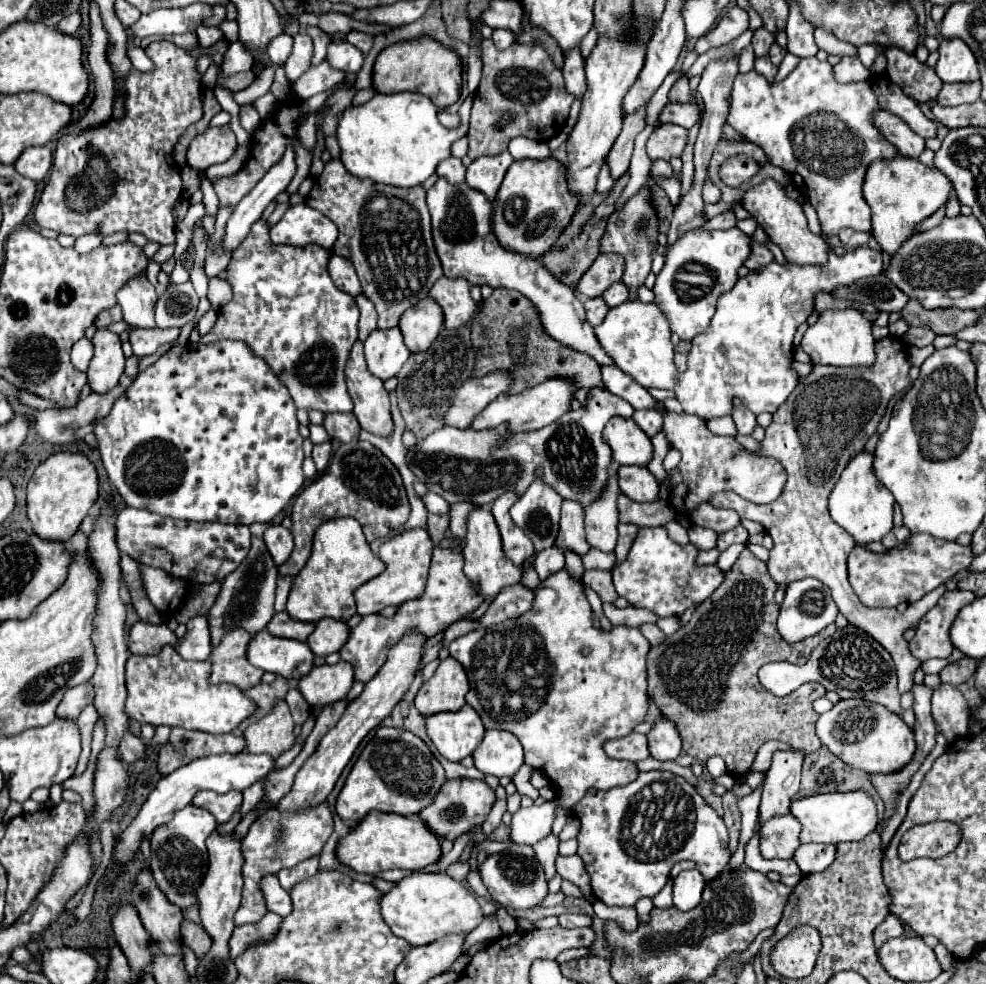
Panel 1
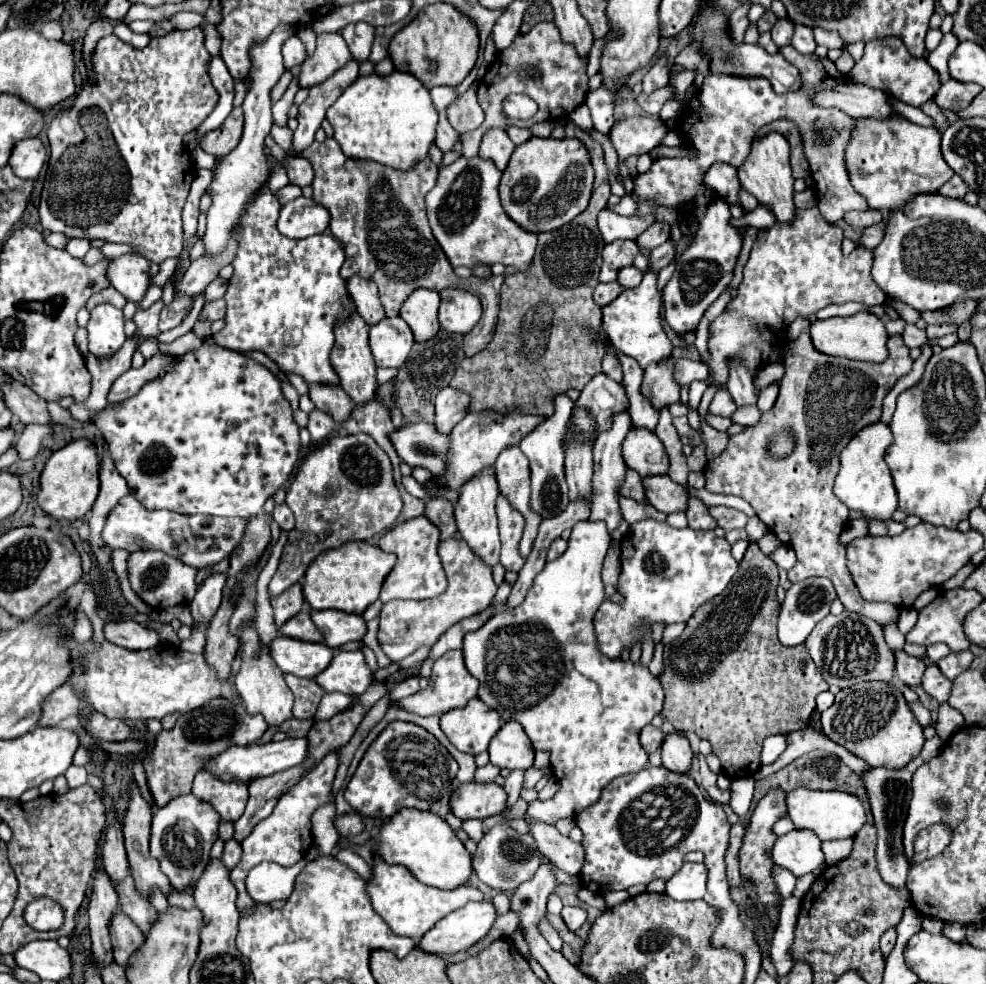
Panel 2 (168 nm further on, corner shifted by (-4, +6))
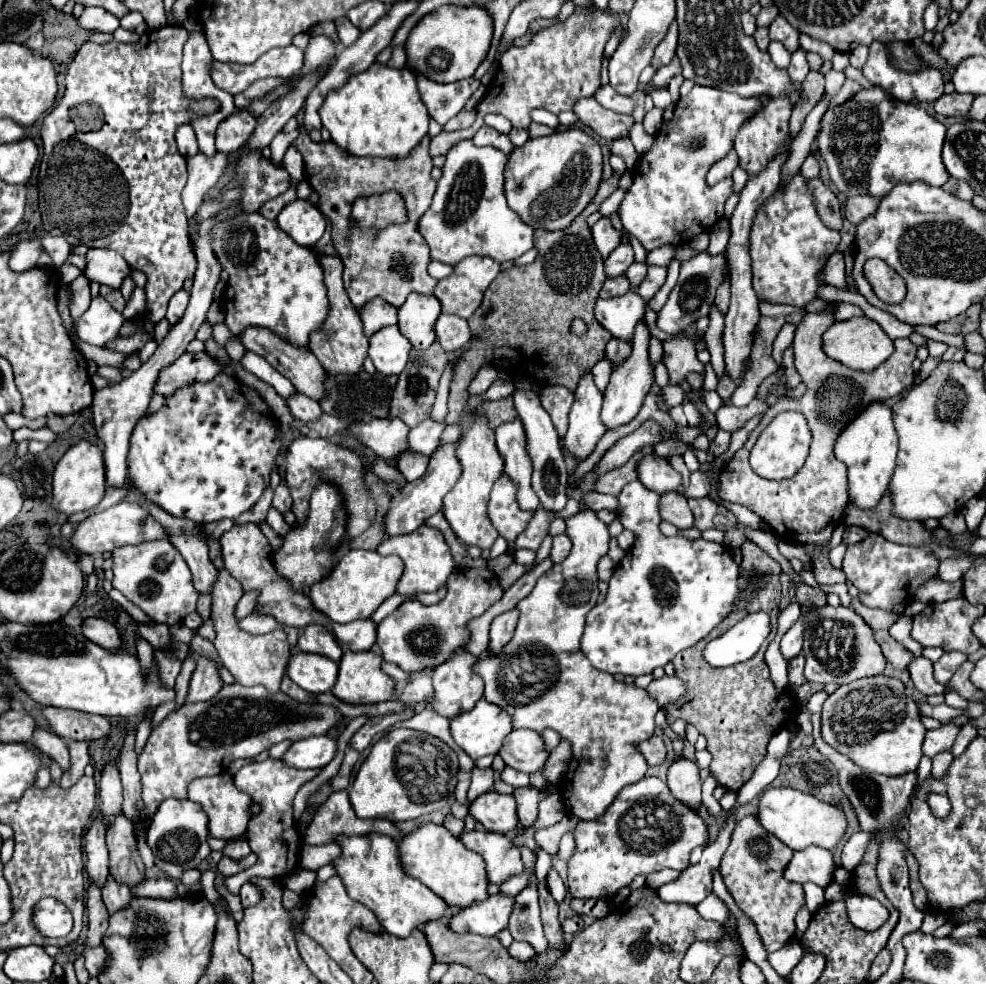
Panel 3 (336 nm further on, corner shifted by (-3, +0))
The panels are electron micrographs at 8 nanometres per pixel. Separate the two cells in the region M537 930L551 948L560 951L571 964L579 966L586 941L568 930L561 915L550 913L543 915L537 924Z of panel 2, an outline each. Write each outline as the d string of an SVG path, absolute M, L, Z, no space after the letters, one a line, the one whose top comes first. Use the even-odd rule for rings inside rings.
M550 913L546 915L551 924L554 925L554 928L556 928L559 936L562 937L563 945L560 949L562 956L564 956L566 960L569 960L571 964L579 966L581 963L582 949L586 941L582 940L582 938L578 937L574 932L571 932L571 930L568 930L561 915L553 915Z
M546 914L539 920L537 930L541 933L541 936L548 942L548 945L550 945L551 948L555 951L560 951L563 945L562 937L559 936L559 933L556 931L556 928L554 928L554 925L551 924Z

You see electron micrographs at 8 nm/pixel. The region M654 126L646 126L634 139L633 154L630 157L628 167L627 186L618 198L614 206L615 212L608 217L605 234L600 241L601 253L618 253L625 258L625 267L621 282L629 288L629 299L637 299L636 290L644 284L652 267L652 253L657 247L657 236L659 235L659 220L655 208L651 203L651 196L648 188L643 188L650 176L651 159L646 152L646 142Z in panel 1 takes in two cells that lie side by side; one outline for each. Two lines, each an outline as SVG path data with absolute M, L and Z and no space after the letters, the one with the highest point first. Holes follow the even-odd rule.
M646 126L634 139L633 154L630 157L630 166L627 171L627 186L624 187L624 191L618 198L619 200L616 201L615 211L619 211L625 204L625 201L635 196L644 187L646 180L651 178L649 173L652 162L646 152L645 144L653 131L654 126Z
M642 188L632 196L619 211L608 217L605 234L600 241L601 253L618 253L625 258L625 267L621 282L629 288L629 299L637 299L636 290L644 284L652 267L652 253L657 247L659 220L651 203L648 188Z

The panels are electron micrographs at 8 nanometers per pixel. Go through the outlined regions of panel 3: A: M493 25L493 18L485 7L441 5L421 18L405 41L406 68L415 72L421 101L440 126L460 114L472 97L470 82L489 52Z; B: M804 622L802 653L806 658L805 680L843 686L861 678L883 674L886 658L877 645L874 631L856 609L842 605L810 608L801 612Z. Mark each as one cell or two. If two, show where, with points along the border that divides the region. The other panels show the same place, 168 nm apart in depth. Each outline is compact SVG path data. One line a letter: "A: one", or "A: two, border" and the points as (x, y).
A: two, border (415, 72), (422, 73), (426, 77), (441, 83), (466, 78), (470, 80)
B: one

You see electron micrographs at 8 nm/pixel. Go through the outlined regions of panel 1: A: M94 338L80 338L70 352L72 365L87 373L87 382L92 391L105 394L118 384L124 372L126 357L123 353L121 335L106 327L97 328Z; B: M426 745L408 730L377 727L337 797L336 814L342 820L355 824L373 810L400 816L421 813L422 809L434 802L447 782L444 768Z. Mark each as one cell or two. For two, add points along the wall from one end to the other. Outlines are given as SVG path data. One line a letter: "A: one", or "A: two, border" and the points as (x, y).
A: two, border (91, 340), (92, 356), (87, 372)
B: one

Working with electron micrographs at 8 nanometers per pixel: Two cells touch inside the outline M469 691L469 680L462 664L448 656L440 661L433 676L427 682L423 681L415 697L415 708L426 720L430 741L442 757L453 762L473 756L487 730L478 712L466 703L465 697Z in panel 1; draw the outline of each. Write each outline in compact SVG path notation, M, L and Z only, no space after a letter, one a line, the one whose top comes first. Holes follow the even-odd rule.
M445 658L441 660L433 676L422 684L415 697L415 708L423 718L429 718L430 715L441 712L454 712L461 710L466 705L466 693L470 691L469 680L466 671L460 662L455 658Z
M469 704L454 712L430 715L425 720L430 741L442 757L453 762L473 756L487 730Z

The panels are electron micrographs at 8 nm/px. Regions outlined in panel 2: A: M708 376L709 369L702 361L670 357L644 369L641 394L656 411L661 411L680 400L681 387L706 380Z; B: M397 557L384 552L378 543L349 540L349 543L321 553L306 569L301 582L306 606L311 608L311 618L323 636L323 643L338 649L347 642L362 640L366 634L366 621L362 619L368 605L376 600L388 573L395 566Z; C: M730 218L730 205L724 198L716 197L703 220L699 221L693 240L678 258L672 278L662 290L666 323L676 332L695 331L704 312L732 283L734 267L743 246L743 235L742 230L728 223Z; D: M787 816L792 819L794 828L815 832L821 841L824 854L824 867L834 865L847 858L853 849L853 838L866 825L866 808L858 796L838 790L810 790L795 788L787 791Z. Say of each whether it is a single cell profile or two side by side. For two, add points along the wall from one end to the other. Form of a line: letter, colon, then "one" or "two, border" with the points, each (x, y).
A: two, border (675, 359), (672, 362), (672, 377), (681, 386)
B: two, border (311, 611), (332, 608), (360, 615)
C: one
D: two, border (852, 839), (837, 838), (821, 841)

